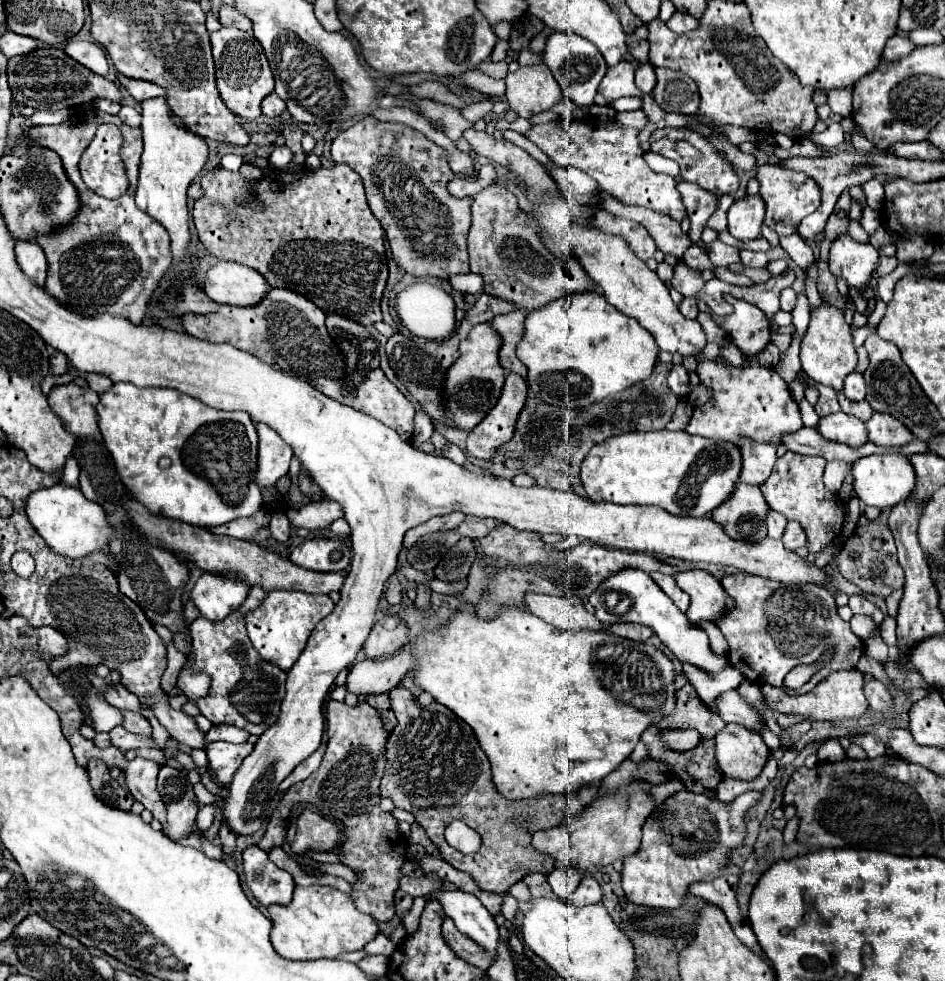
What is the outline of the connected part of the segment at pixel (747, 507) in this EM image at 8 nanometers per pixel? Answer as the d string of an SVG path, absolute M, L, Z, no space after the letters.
M737 484L733 496L713 510L711 520L721 524L735 540L763 540L767 536L765 516L769 506L757 486Z

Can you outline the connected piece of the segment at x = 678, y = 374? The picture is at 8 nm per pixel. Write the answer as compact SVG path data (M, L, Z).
M673 366L671 374L669 374L669 378L667 378L667 384L669 384L669 388L677 394L677 398L679 398L681 402L685 402L687 396L691 394L689 374L687 374L687 370L685 370L683 366Z

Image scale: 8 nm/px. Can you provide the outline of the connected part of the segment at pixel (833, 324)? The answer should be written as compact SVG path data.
M821 302L821 306L811 310L811 322L801 342L801 368L803 372L819 384L831 386L837 392L843 390L843 380L847 374L855 370L857 352L853 346L851 326L847 324L843 312L829 302Z

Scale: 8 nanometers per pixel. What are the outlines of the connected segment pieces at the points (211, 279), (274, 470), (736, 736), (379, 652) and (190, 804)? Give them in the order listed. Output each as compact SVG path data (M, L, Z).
M223 260L217 262L207 272L203 288L213 302L229 304L229 306L241 306L241 308L249 308L253 304L259 304L265 298L265 292L271 290L267 280L257 270L253 270L249 266L243 266L243 264L237 264L237 262L223 262Z
M257 424L257 434L259 434L257 486L263 490L275 486L275 482L289 472L289 460L293 452L291 446L283 442L283 438L267 424Z
M727 724L715 736L715 758L725 776L737 780L755 780L767 764L771 750L757 732L737 724Z
M383 616L371 630L363 650L367 658L381 658L397 652L405 640L409 640L407 634L407 622L397 616Z
M163 766L159 770L159 792L167 806L167 826L163 826L163 832L171 840L189 836L191 824L195 822L199 810L199 802L195 798L187 772Z

